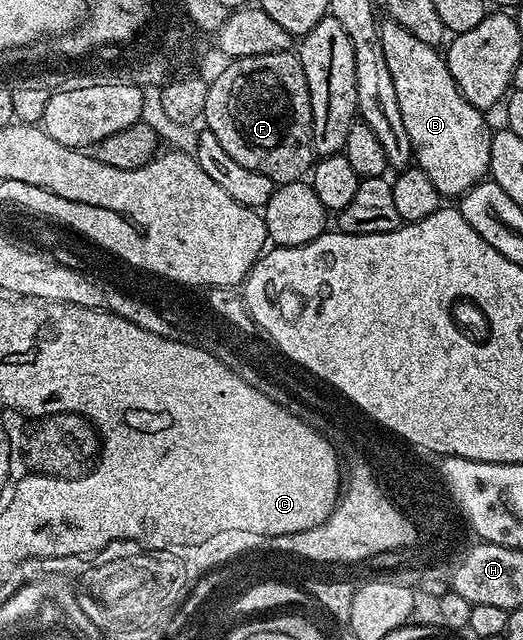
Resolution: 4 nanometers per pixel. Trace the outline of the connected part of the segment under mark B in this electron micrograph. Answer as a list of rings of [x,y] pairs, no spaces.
[[[385,19],[379,26],[384,58],[387,59],[388,70],[391,71],[392,82],[395,83],[399,112],[406,128],[407,139],[410,140],[412,160],[416,168],[422,169],[427,179],[435,183],[435,191],[439,191],[442,198],[459,199],[471,187],[486,180],[489,171],[493,133],[485,122],[486,114],[476,109],[459,91],[444,56],[434,46],[415,39],[415,35],[407,31],[407,27],[399,27],[399,23],[394,21]]]

